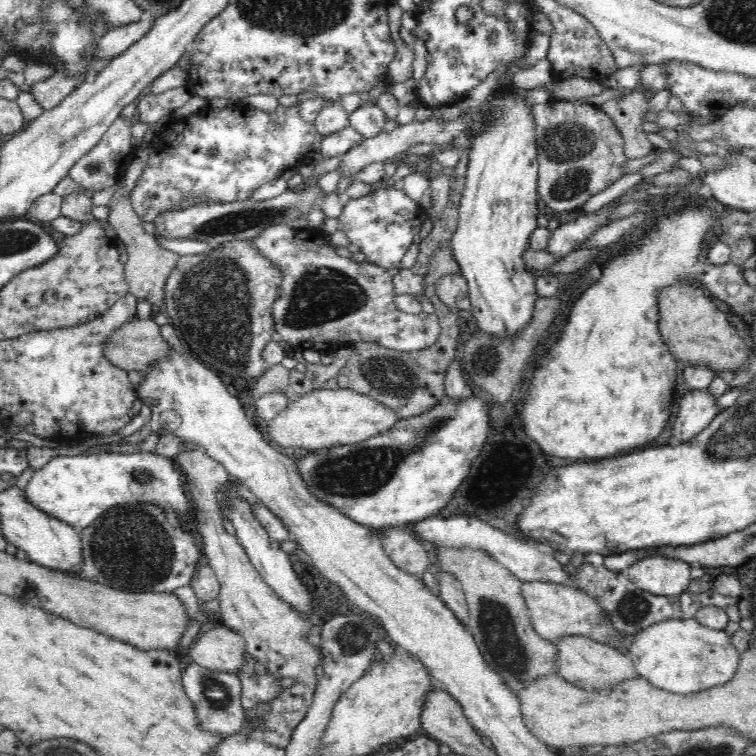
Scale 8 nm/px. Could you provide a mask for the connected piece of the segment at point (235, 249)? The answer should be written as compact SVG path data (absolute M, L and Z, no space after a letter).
M231 240L227 243L219 245L219 249L214 251L208 251L202 254L193 254L180 257L176 268L171 272L170 277L167 279L165 287L165 302L163 309L165 309L172 326L175 328L178 334L184 334L183 343L185 343L190 349L195 358L201 363L204 362L206 366L214 368L214 370L220 370L220 372L226 372L228 376L242 376L242 378L258 378L266 368L264 368L264 359L262 359L262 352L266 348L266 344L272 340L276 340L275 325L276 322L273 318L273 307L276 300L279 298L279 291L283 284L283 273L278 269L278 265L274 265L268 257L264 257L258 247L252 243L252 241L246 240Z

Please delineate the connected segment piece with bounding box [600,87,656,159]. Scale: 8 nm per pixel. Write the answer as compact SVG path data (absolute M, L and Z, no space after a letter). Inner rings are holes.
M638 87L624 98L610 99L600 108L616 123L624 139L625 155L628 159L644 158L656 148L648 141L642 129L642 118L649 111L652 96Z

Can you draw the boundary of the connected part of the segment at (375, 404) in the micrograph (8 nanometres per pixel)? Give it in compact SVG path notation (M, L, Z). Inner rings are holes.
M340 388L313 390L312 392L299 396L295 401L289 403L285 410L276 416L274 420L267 422L263 430L267 439L272 439L282 451L290 453L292 448L302 448L306 452L326 449L334 446L344 446L364 442L374 435L384 434L392 426L400 422L398 415L389 406L374 400L368 394L360 394L354 390Z

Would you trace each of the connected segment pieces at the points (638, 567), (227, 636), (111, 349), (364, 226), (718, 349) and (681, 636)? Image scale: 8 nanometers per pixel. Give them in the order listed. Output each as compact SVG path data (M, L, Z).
M642 556L622 574L636 583L636 586L649 593L662 596L676 596L688 588L692 566L686 562L663 556Z
M216 623L199 633L188 653L190 658L200 666L238 675L238 670L246 666L246 652L246 641L241 634L233 631L226 624Z
M138 317L130 323L124 324L118 331L112 332L105 344L105 356L118 368L132 372L146 372L150 366L162 361L171 354L171 345L160 333L161 327L154 320L140 320Z
M390 186L370 192L362 198L346 200L340 216L337 216L337 229L342 230L350 243L360 248L369 263L383 269L400 268L406 250L410 248L414 235L418 234L425 219L426 211L408 198L402 187Z
M687 282L666 286L660 290L660 294L658 294L658 313L660 313L658 314L658 328L661 332L661 338L670 348L675 359L682 361L685 365L706 365L716 371L716 376L726 370L736 374L740 366L747 363L746 360L749 358L749 350L751 349L740 338L736 328L730 326L730 322L726 318L727 314L720 312L716 304L704 294L704 291L701 287L698 288L698 286Z
M695 618L672 619L637 632L629 656L638 677L671 693L690 694L724 684L734 678L741 654L723 630L701 625Z

